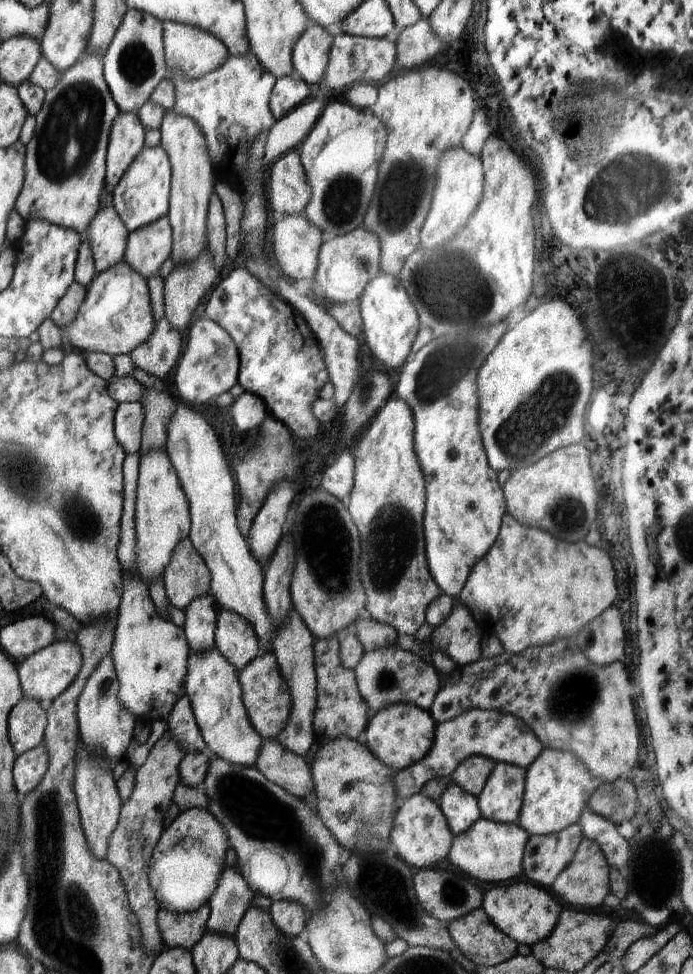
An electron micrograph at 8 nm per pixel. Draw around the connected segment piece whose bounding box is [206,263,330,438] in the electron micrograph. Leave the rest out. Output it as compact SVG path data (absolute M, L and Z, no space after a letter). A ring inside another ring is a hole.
M239 263L236 266L242 268L234 268L232 272L231 266L212 290L206 304L208 319L226 330L236 344L239 354L237 383L242 389L258 394L266 402L269 415L284 424L294 436L310 438L319 432L312 404L318 400L322 386L330 381L324 350L315 334L314 338L310 336L311 328L298 311L280 302L246 267Z

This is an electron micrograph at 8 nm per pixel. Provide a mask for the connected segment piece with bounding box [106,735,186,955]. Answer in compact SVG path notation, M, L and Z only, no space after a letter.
M163 735L154 744L146 762L135 772L134 789L122 806L121 822L118 822L117 829L109 839L109 851L106 854L106 860L120 872L125 891L128 892L129 907L140 920L144 950L153 955L160 954L165 945L157 924L160 908L150 888L148 872L152 852L165 830L164 816L170 809L170 804L173 804L174 792L180 783L178 764L182 762L185 754L186 751L180 747L180 743L169 735Z

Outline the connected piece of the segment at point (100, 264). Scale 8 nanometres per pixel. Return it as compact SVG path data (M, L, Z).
M112 207L99 209L97 217L85 233L97 273L124 262L128 232Z

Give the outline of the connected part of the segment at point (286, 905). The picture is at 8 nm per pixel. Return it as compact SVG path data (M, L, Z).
M286 899L272 901L268 912L271 914L272 923L282 934L290 937L305 934L308 919L300 904L288 902Z

